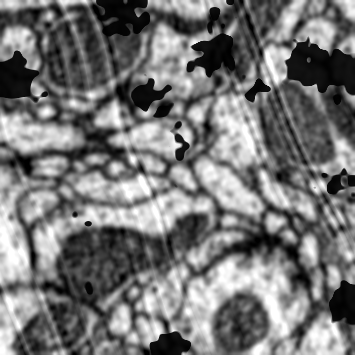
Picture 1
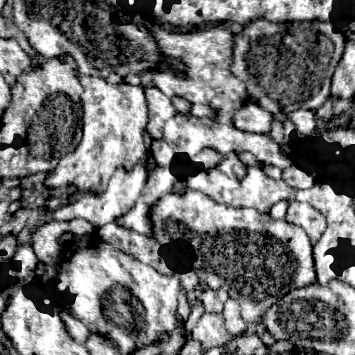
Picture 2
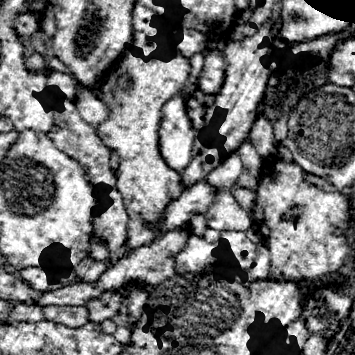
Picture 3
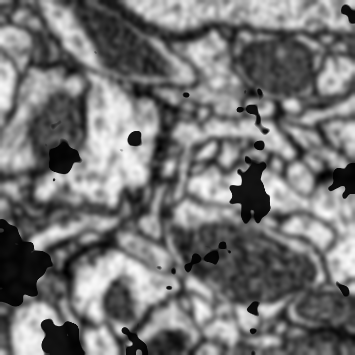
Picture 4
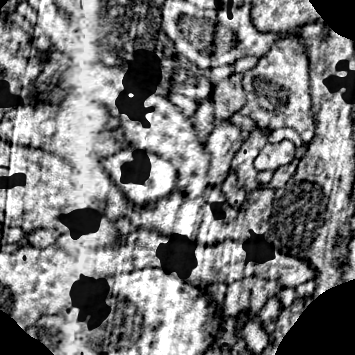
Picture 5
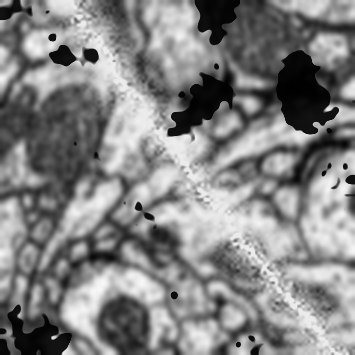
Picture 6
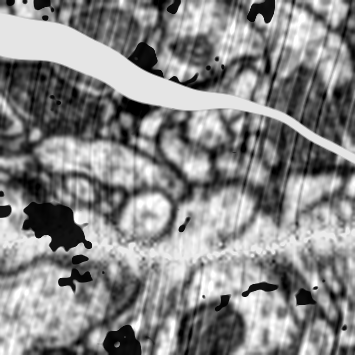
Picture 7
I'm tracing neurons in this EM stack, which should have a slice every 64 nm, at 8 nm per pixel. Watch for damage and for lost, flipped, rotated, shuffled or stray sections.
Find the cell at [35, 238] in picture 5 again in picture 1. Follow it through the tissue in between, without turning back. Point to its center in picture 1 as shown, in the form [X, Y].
[118, 323]

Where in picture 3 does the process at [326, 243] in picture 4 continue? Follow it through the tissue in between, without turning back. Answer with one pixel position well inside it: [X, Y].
[188, 41]

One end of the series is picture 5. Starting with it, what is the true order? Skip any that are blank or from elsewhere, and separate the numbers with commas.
5, 7, 3, 6, 1, 2, 4

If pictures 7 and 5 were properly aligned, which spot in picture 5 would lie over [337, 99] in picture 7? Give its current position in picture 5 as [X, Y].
[335, 222]

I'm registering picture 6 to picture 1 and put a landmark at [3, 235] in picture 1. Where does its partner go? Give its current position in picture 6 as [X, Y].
[320, 233]

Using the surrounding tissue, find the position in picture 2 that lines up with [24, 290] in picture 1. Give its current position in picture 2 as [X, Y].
[331, 280]

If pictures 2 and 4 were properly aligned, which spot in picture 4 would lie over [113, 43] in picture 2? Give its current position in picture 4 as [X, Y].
[123, 40]

